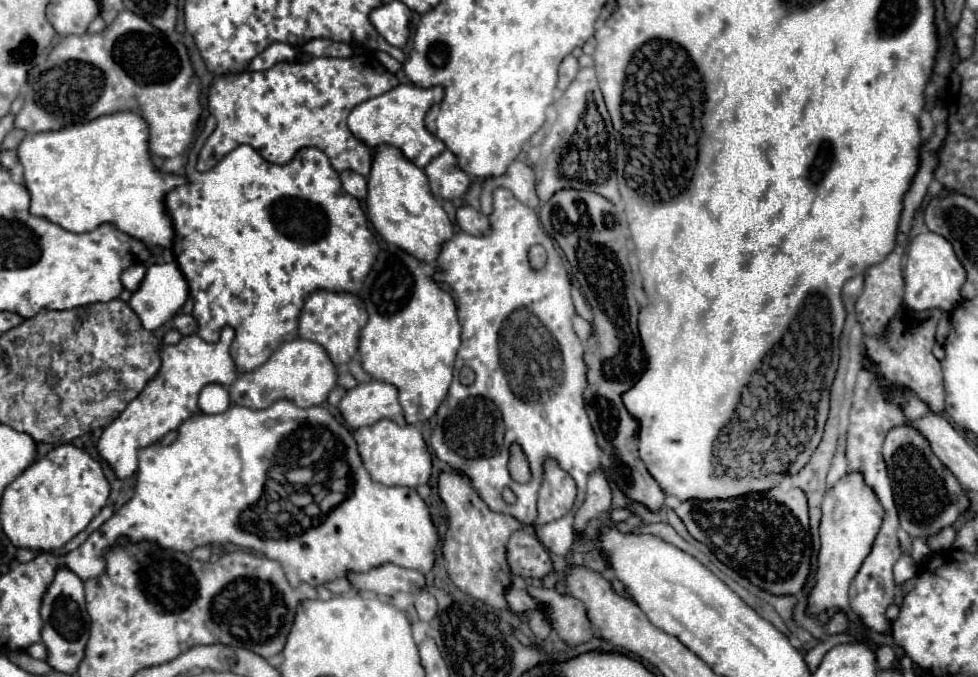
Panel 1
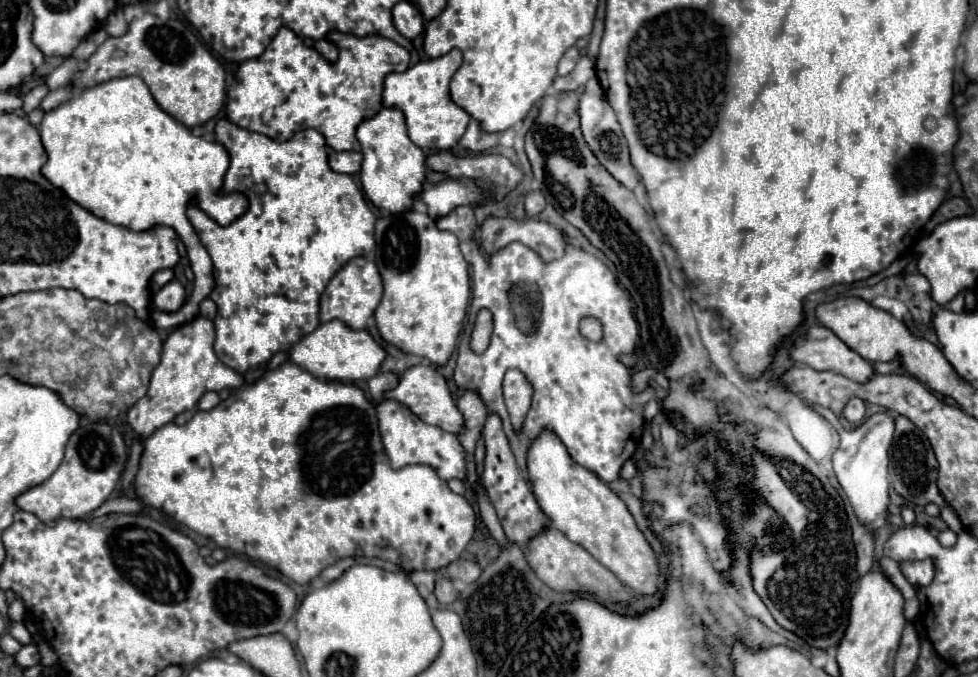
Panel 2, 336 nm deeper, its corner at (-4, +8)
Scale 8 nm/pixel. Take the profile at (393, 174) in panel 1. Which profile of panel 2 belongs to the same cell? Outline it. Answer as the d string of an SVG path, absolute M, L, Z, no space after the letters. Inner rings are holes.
M384 107L372 119L358 125L356 137L362 147L362 171L360 181L366 197L378 207L390 213L402 213L412 209L416 197L424 189L426 181L426 157L418 145L414 145L406 133L404 115L400 109Z

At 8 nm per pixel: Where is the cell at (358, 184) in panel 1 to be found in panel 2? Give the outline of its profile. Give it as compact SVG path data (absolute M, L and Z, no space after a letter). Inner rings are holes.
M330 151L330 167L336 173L346 173L346 175L354 175L360 171L362 165L362 155L356 151L344 151L344 153L334 153Z

